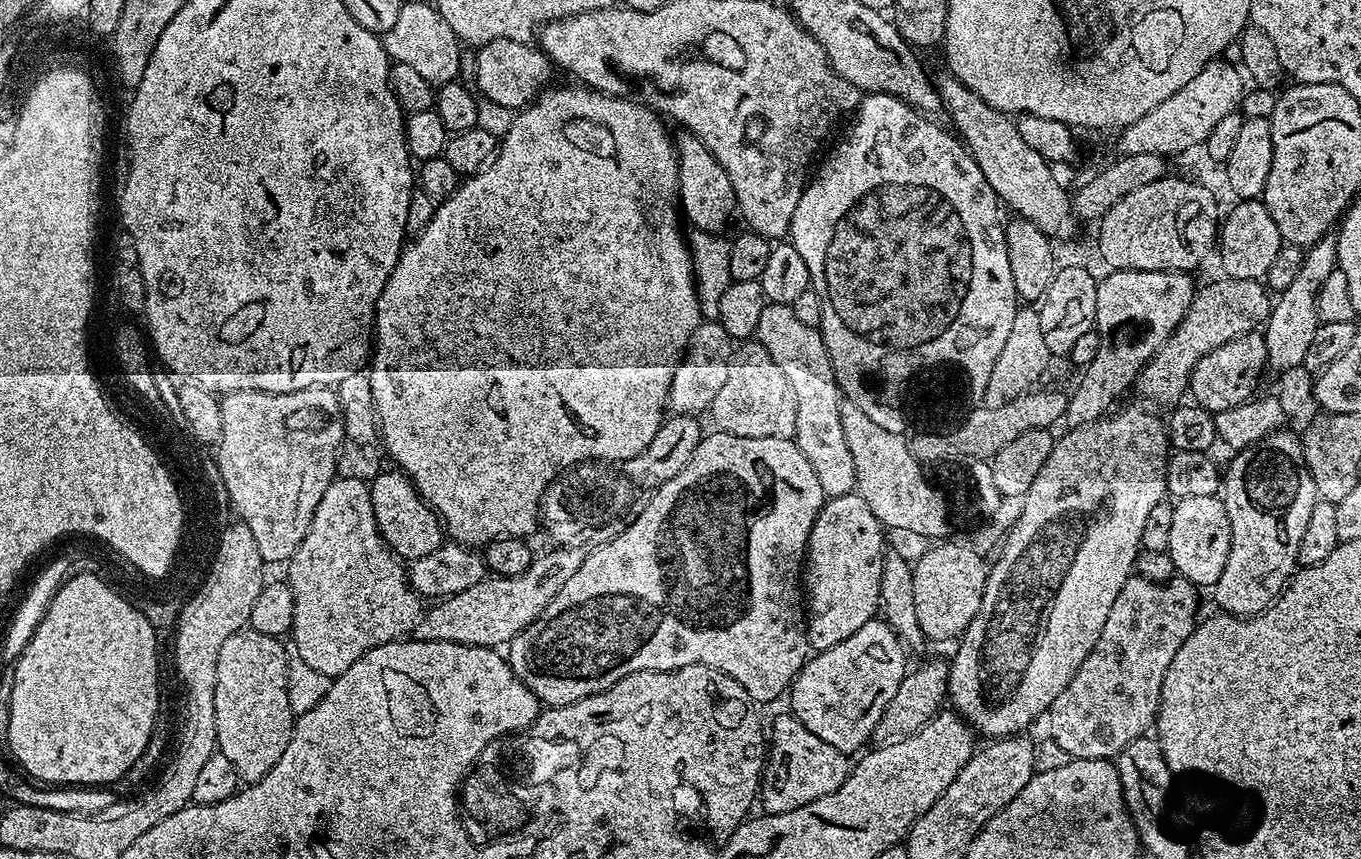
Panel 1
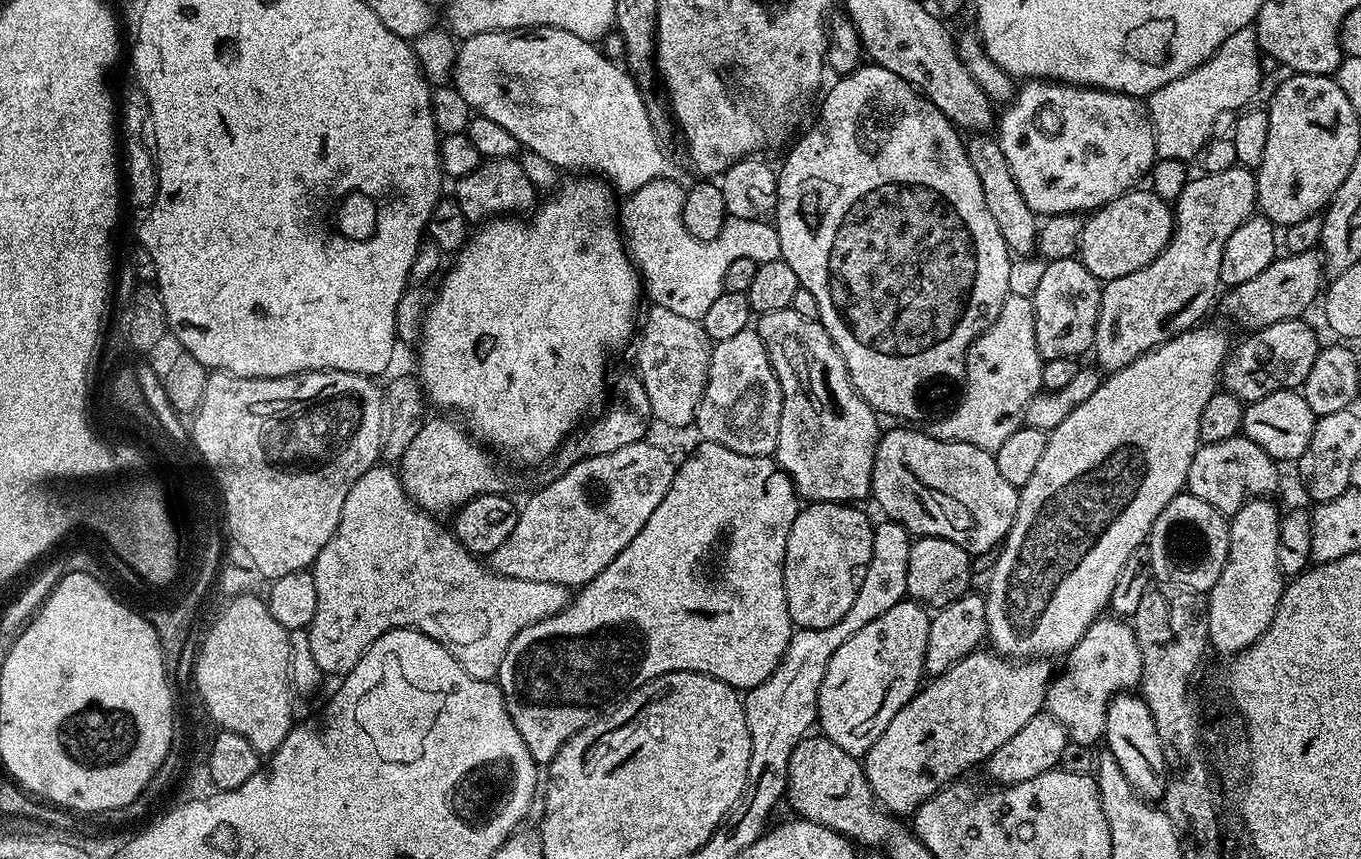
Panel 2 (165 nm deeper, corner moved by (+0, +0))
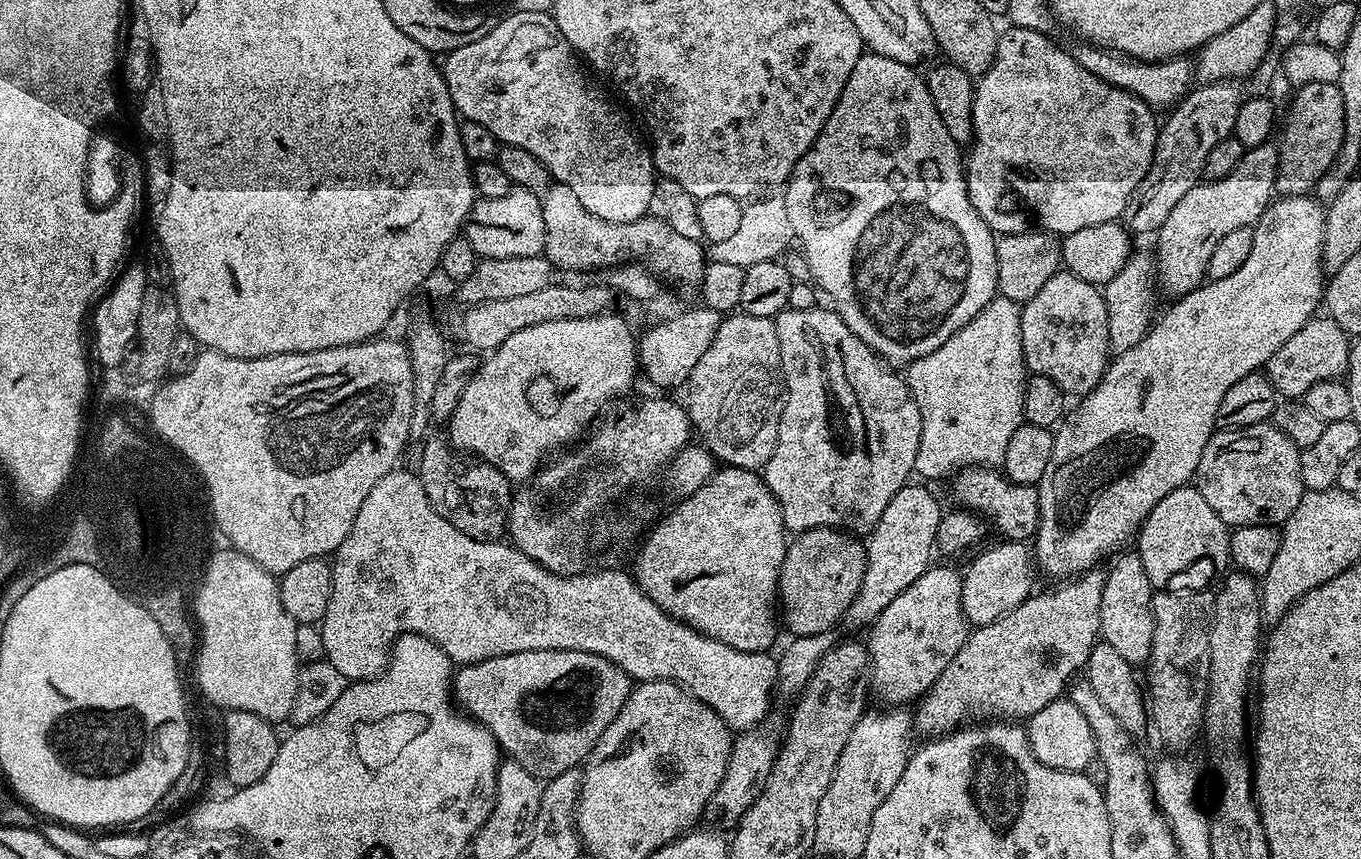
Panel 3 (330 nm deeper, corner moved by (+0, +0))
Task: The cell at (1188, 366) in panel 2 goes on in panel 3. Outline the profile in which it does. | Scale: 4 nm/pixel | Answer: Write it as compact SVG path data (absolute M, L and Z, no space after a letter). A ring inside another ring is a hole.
M1311 195L1303 196L1280 196L1273 199L1268 209L1256 220L1252 233L1254 243L1250 246L1250 258L1242 262L1234 274L1226 278L1208 280L1193 292L1185 296L1173 299L1172 305L1164 313L1155 317L1154 323L1148 332L1142 337L1136 346L1115 357L1104 371L1104 377L1098 382L1098 386L1087 396L1079 401L1080 408L1067 413L1060 421L1054 432L1054 450L1050 450L1050 463L1046 465L1046 474L1042 474L1039 482L1040 490L1040 517L1036 523L1036 535L1034 537L1034 564L1037 569L1041 568L1048 576L1053 576L1053 581L1063 582L1071 577L1080 575L1081 572L1090 572L1097 567L1096 564L1103 556L1111 557L1117 550L1123 549L1128 539L1139 533L1140 525L1176 488L1185 487L1195 477L1196 467L1202 458L1202 450L1206 450L1206 442L1210 442L1214 429L1217 427L1218 406L1222 406L1222 398L1226 390L1238 382L1238 378L1246 378L1246 374L1263 369L1268 360L1276 353L1278 346L1286 342L1286 338L1298 334L1306 322L1317 315L1324 299L1326 287L1326 273L1324 270L1324 214L1319 199Z

